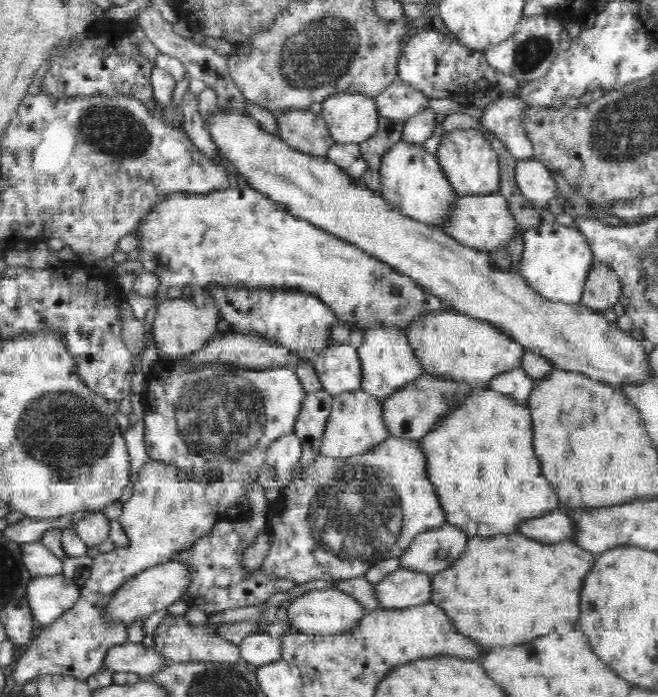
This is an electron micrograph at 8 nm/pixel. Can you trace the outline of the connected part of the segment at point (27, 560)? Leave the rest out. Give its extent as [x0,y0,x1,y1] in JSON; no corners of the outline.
[21,542,63,578]

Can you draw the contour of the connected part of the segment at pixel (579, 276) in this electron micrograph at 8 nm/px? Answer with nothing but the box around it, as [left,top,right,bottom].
[521,218,595,303]

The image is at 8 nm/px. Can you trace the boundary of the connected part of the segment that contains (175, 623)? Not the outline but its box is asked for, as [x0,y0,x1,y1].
[155,615,241,662]

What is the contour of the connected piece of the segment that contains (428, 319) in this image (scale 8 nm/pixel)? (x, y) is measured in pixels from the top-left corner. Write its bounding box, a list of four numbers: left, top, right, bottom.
[406,311,527,383]

